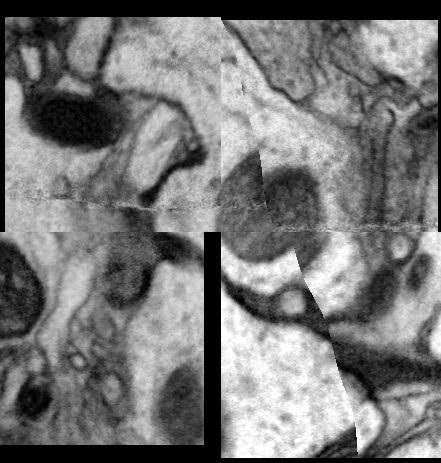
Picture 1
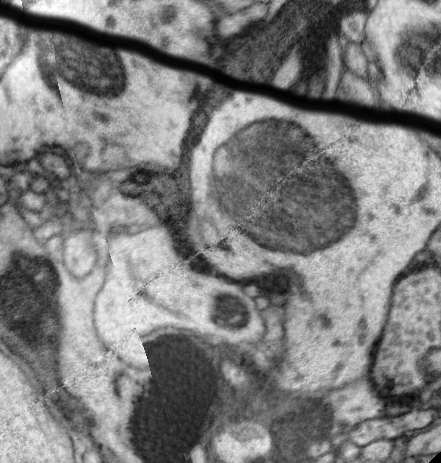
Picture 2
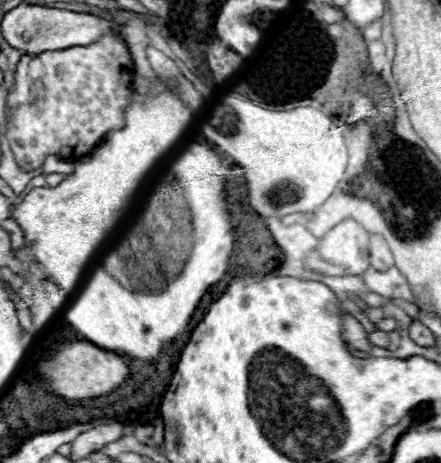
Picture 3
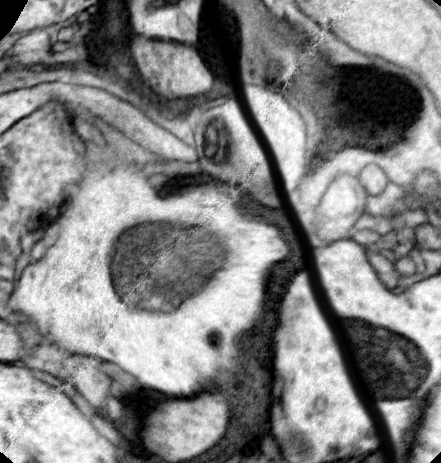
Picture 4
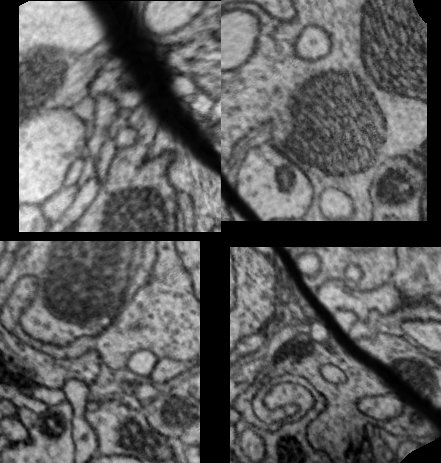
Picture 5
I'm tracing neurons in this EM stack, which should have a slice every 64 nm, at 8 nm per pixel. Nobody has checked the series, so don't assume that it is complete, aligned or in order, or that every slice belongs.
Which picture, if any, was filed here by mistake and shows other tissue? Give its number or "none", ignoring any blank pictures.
5

